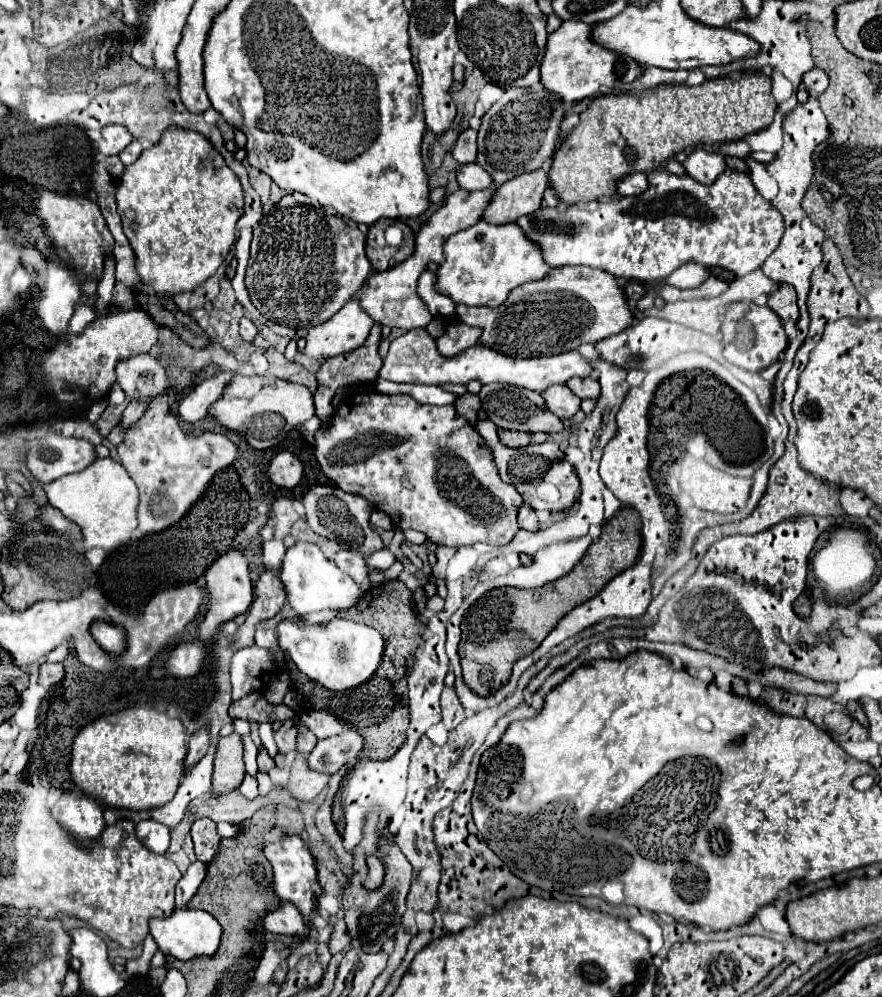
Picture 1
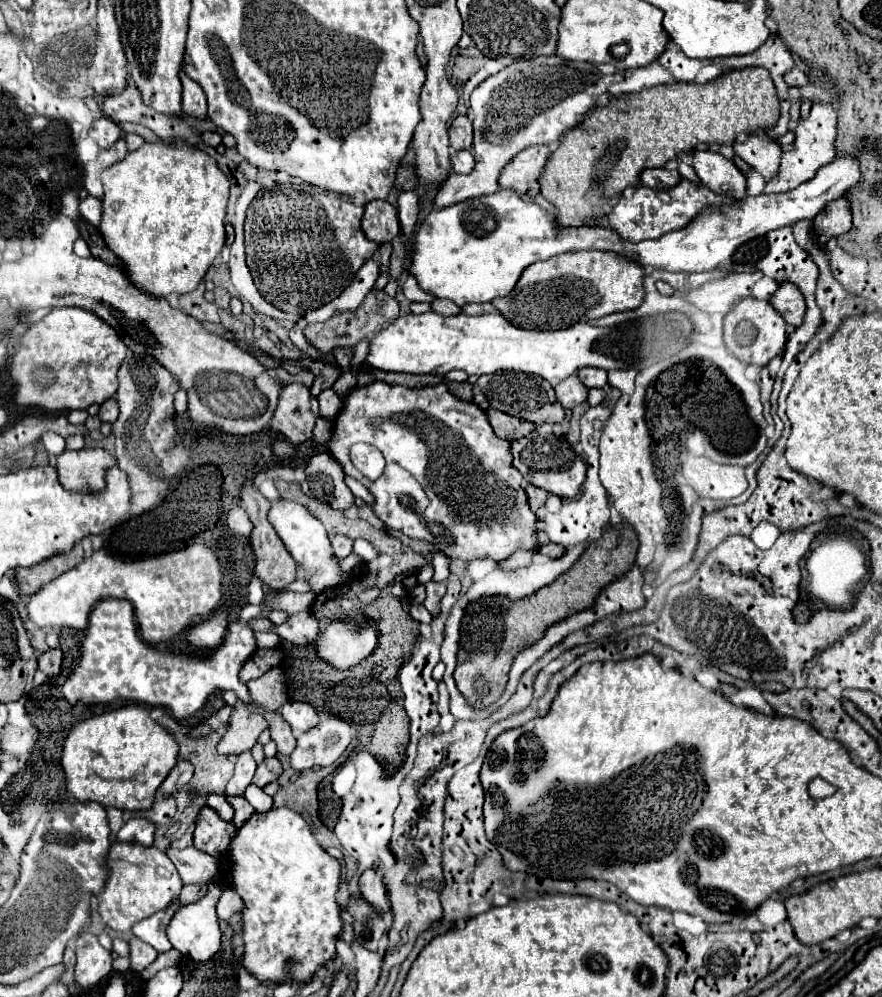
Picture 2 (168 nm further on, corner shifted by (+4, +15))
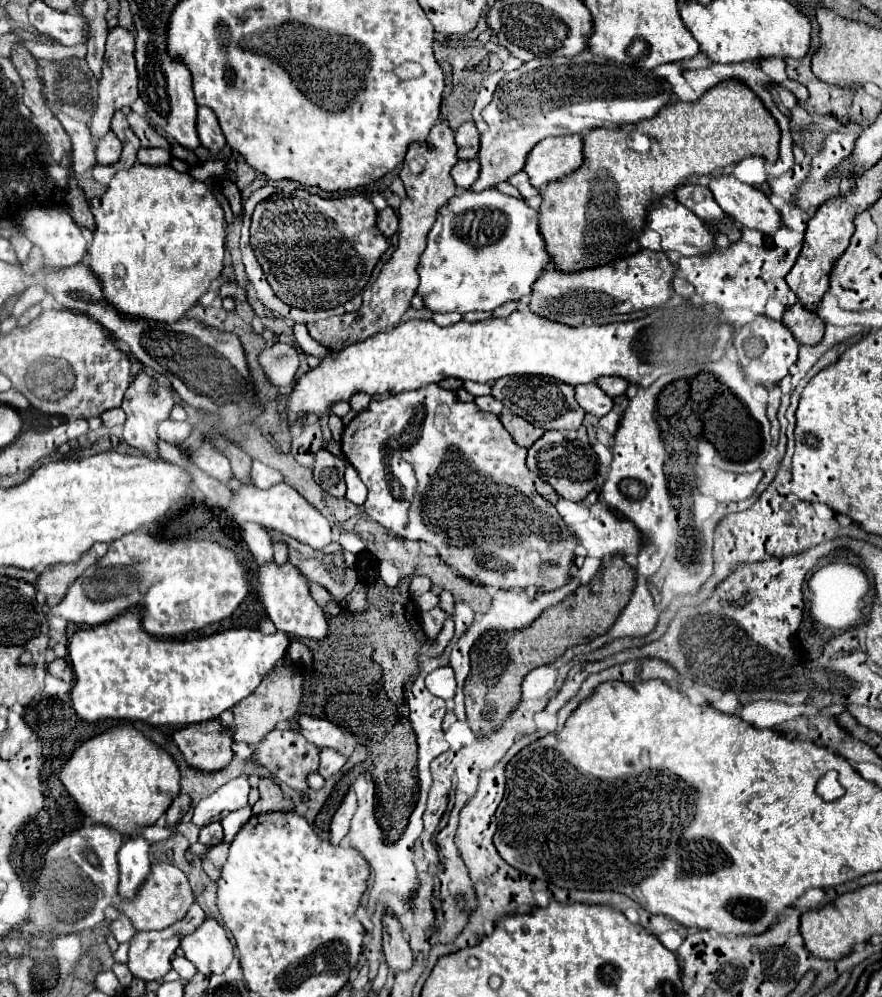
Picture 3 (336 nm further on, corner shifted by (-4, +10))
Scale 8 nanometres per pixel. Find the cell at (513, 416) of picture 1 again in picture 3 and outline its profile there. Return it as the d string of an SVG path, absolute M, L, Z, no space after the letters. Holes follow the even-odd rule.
M507 376L493 382L491 396L503 402L505 410L541 426L541 430L577 430L583 422L585 412L575 402L573 386L557 382L545 376Z

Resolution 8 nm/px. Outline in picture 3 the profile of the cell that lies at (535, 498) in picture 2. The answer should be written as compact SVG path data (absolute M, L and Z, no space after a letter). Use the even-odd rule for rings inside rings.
M535 480L535 490L541 494L541 496L545 496L551 504L557 504L557 500L559 500L559 496L557 496L557 492L547 484L547 482L543 482L543 480Z

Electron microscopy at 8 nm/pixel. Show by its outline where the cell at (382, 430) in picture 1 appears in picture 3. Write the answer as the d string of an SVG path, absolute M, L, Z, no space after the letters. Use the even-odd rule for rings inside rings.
M429 384L429 386L423 386L421 390L411 390L411 392L405 392L405 394L389 394L389 396L385 396L379 402L371 400L367 410L359 412L351 421L343 430L341 452L353 464L353 468L359 474L359 478L367 487L368 495L363 507L365 512L369 514L369 518L373 518L375 522L385 526L389 532L393 532L397 536L405 536L409 540L423 540L423 542L429 542L429 544L433 544L433 538L435 543L440 543L441 541L441 550L439 550L441 558L449 566L459 570L463 576L475 578L481 584L491 584L491 586L499 586L499 588L525 588L525 586L533 584L539 590L555 590L555 588L561 588L567 582L567 578L569 578L567 570L569 570L569 566L573 566L573 556L575 556L573 550L577 546L577 540L567 530L567 526L563 524L563 520L557 514L555 506L549 504L545 498L541 498L537 494L537 490L533 486L535 478L533 478L531 470L525 466L527 448L521 448L521 446L515 444L515 440L501 426L501 422L499 422L499 418L495 414L483 412L475 402L471 402L471 404L461 402L455 396L455 392L451 392L451 390L443 390L437 384Z

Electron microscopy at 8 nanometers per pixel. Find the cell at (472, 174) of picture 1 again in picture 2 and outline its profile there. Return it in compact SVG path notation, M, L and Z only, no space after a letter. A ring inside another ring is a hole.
M457 151L453 157L451 157L451 165L453 165L453 171L455 173L471 173L473 171L473 165L475 165L475 159L471 155L471 151Z

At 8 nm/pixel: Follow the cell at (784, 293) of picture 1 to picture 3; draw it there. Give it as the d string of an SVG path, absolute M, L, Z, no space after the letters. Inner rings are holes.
M795 302L793 306L789 306L785 310L783 324L793 332L793 336L799 342L803 342L807 346L817 344L825 332L823 320L813 310L805 310L805 306L801 306L799 302Z

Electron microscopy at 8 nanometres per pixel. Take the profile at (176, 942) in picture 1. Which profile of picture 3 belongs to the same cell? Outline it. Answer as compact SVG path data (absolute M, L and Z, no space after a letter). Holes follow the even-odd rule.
M205 918L193 934L181 938L181 948L185 958L205 976L221 974L233 960L233 944L215 918Z

